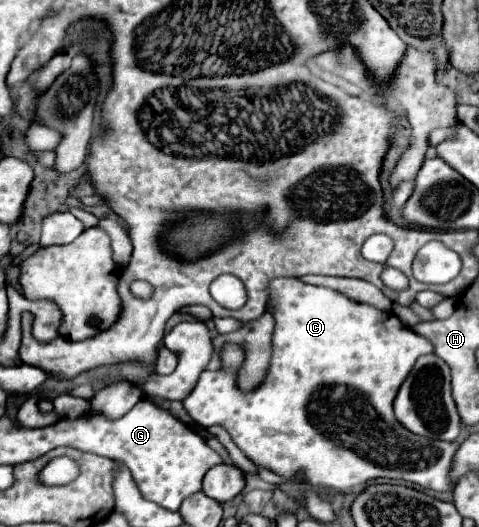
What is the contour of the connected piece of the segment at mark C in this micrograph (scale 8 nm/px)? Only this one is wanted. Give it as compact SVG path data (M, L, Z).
M275 278L271 282L271 300L275 306L273 318L275 318L275 332L273 332L273 356L271 356L271 366L267 372L267 378L263 380L263 384L253 390L253 392L239 392L237 384L235 384L235 372L243 362L243 350L235 344L229 344L221 350L221 358L223 358L223 368L217 372L209 372L205 370L197 382L197 386L193 388L193 392L183 400L185 410L189 412L189 416L193 418L193 422L197 422L203 428L209 428L213 424L225 426L227 432L231 434L233 442L261 468L267 468L287 480L293 478L303 478L305 484L309 486L327 486L327 488L335 488L339 492L349 492L353 486L365 484L373 478L393 478L393 480L407 480L413 484L419 484L423 488L429 488L433 492L453 492L455 488L455 480L451 480L451 468L453 468L453 456L459 448L457 442L443 442L443 440L429 440L429 438L421 438L409 430L405 430L393 416L393 398L397 396L399 386L403 384L403 380L407 378L407 374L411 372L415 360L421 354L431 354L433 352L433 344L427 342L427 338L423 338L421 334L417 334L413 328L409 328L407 324L403 324L393 312L383 312L375 306L369 304L359 304L351 298L347 298L341 292L335 292L331 288L323 288L323 286L311 286L311 284L303 284L297 278Z

